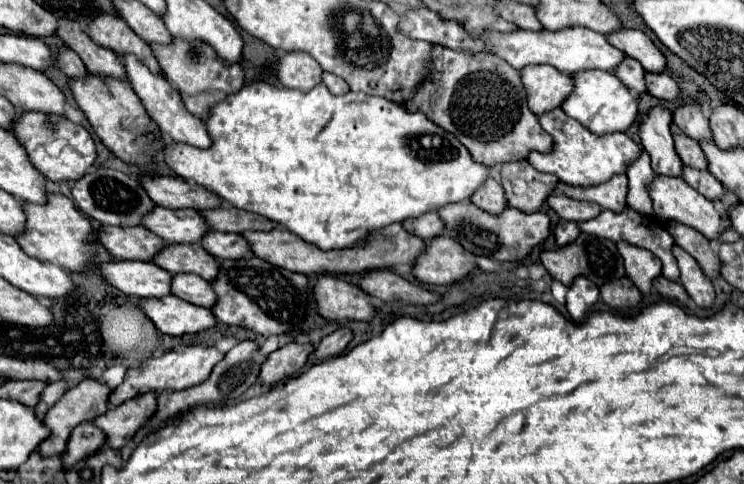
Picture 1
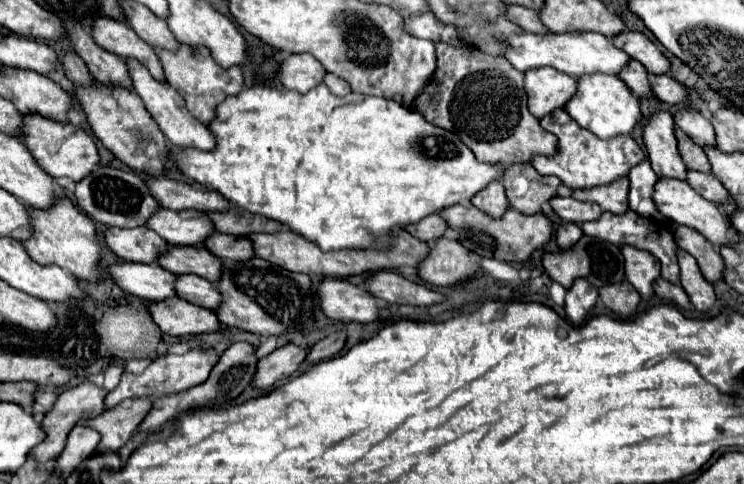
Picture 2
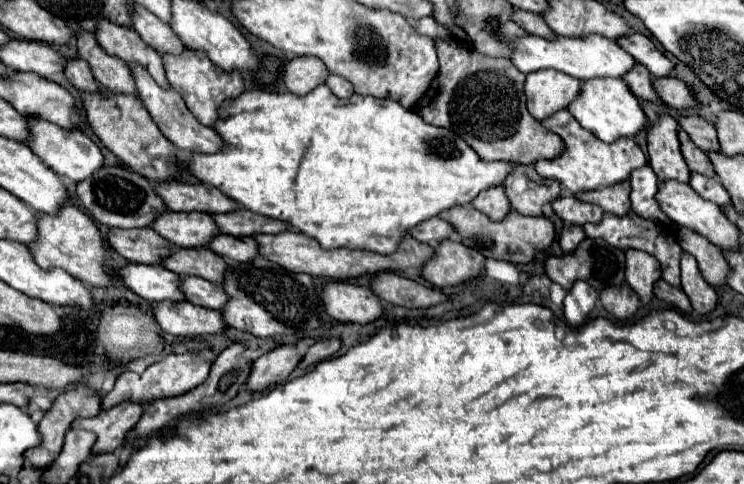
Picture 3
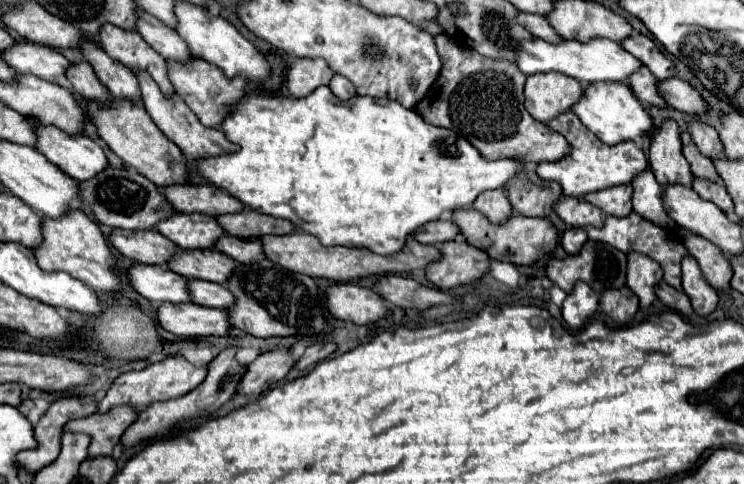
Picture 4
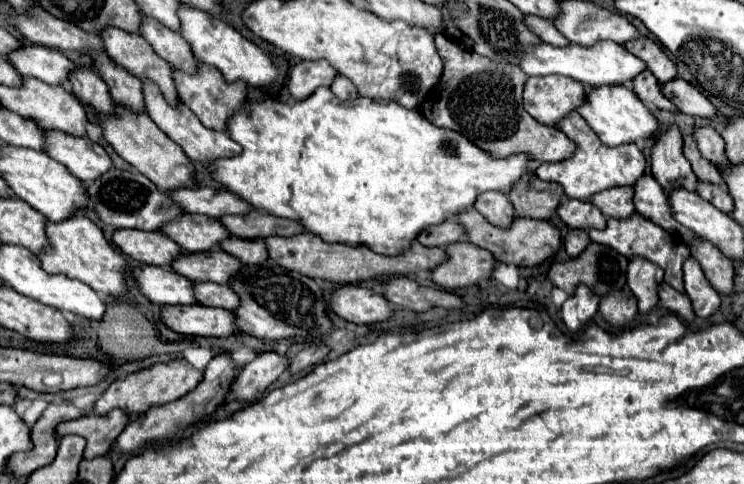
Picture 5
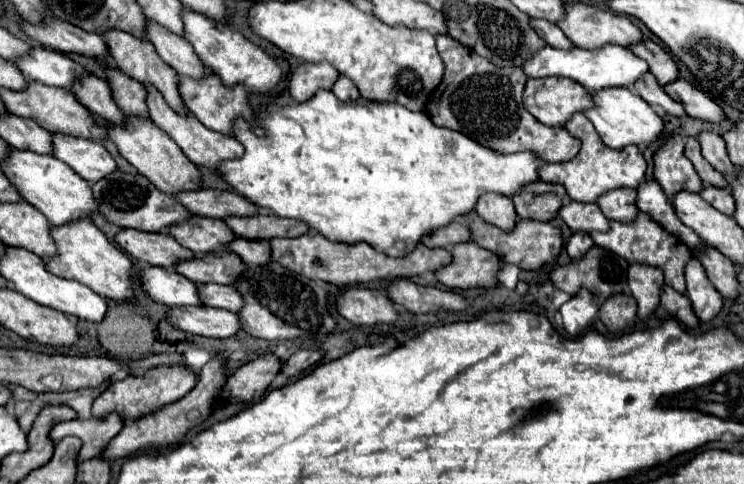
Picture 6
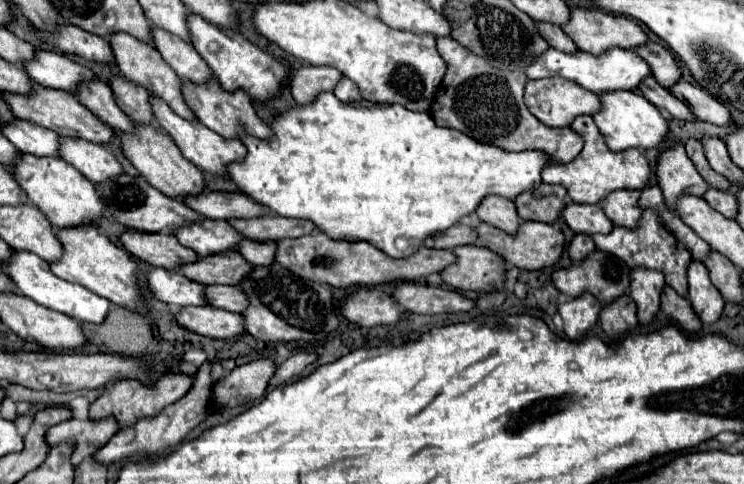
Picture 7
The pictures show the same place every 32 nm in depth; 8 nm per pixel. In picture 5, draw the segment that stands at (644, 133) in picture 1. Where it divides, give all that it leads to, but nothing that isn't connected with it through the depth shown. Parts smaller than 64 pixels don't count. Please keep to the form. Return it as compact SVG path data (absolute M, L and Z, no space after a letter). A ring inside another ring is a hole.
M672 126L666 134L656 138L656 146L652 148L652 176L670 194L676 188L696 190L698 176L692 170L692 164L682 154L684 142L682 134L676 126Z

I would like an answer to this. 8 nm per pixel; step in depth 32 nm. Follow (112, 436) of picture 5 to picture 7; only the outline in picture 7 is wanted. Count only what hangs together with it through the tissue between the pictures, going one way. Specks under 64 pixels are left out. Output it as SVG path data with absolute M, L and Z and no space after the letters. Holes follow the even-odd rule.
M112 418L108 420L64 420L56 426L52 426L46 432L46 444L50 448L58 446L60 442L72 440L74 442L74 452L70 456L70 462L74 466L78 466L82 460L90 458L100 446L104 446L114 434L116 434L118 426L116 422L112 422Z

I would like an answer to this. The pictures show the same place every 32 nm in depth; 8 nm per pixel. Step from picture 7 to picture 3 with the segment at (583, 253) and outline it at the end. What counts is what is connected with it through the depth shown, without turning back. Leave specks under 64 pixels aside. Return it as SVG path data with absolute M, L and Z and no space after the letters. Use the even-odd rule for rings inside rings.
M570 226L570 228L564 228L560 232L560 246L564 252L574 252L578 248L578 244L586 238L584 230L580 226Z

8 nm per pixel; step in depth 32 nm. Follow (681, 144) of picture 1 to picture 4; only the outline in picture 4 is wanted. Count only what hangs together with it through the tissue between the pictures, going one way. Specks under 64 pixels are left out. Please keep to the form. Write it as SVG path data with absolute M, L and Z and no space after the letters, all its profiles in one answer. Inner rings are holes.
M682 132L682 152L684 152L686 160L690 162L694 176L700 176L700 178L712 180L712 182L720 182L720 176L716 174L712 160L708 160L706 156L700 154L700 150L696 148L696 144L688 132Z

